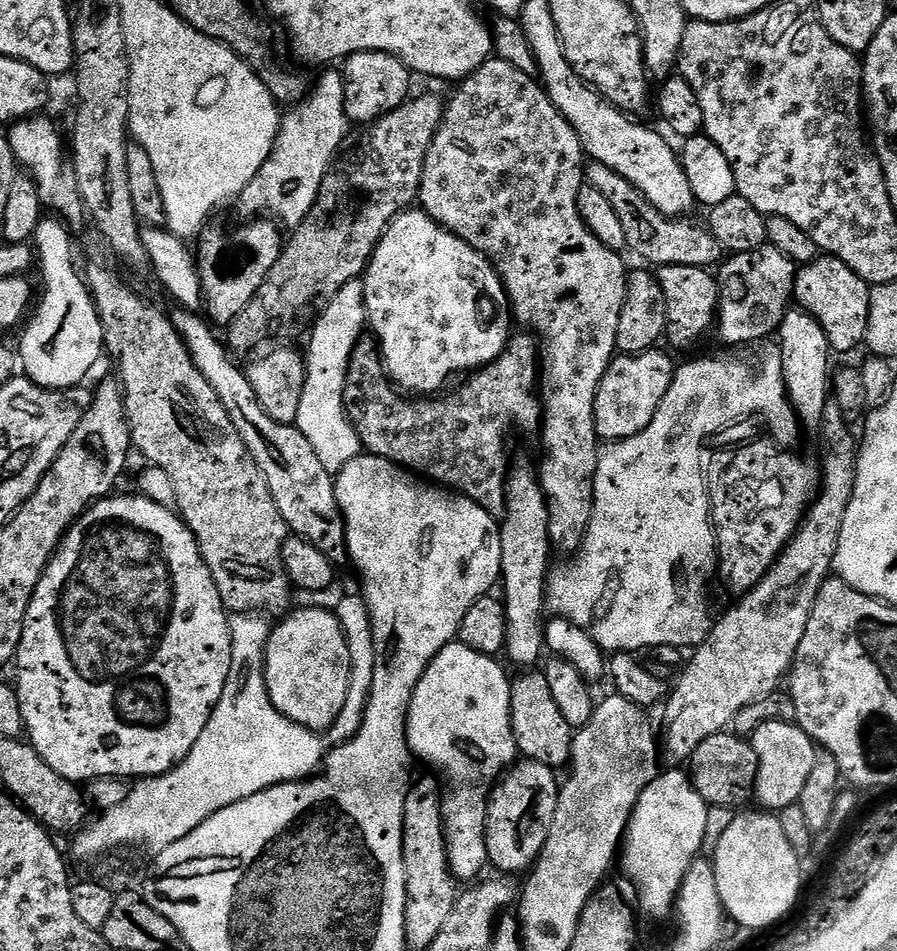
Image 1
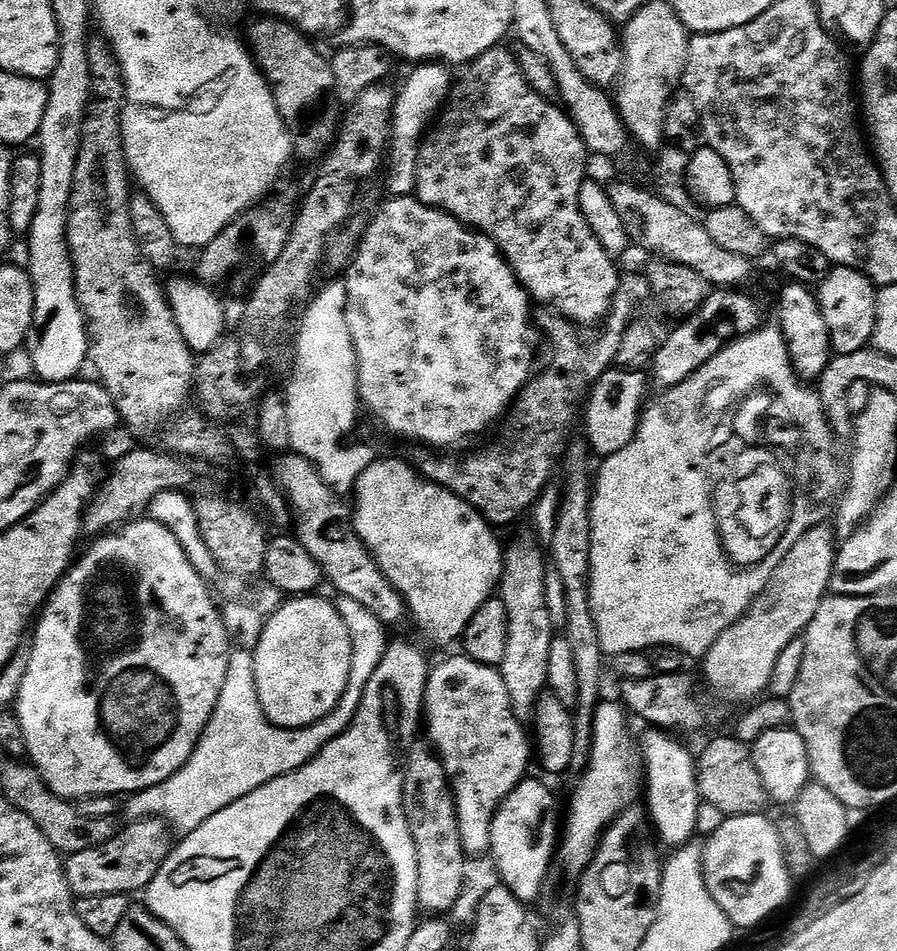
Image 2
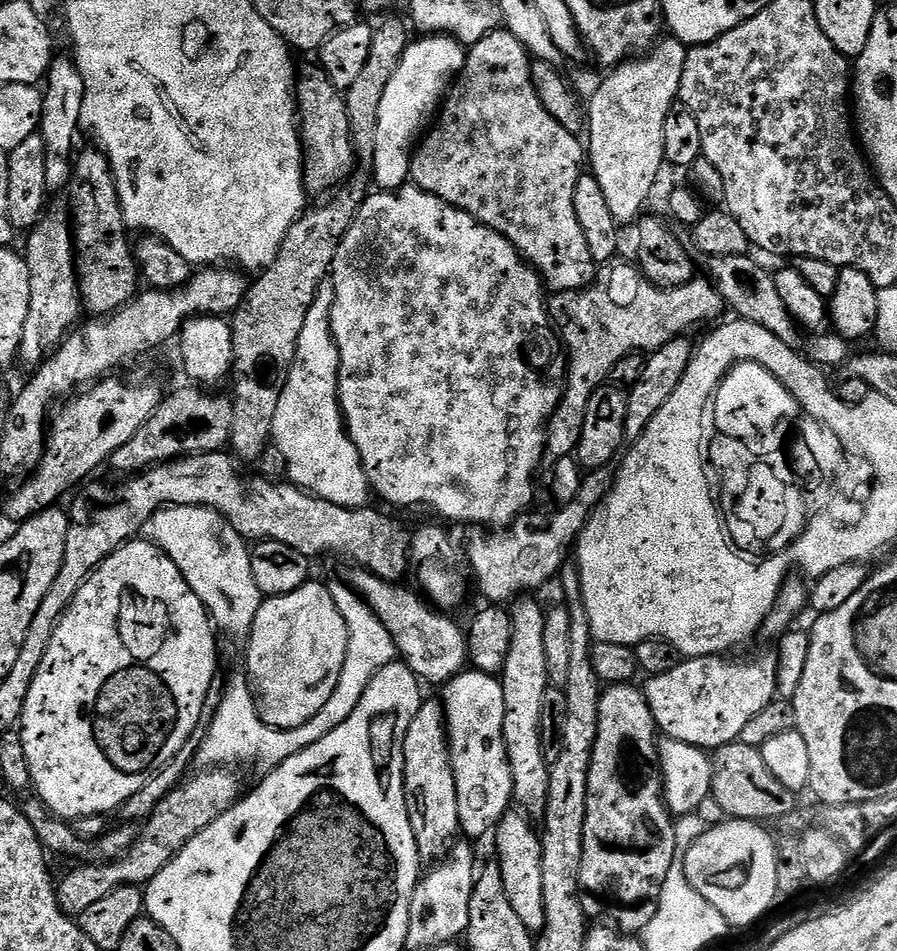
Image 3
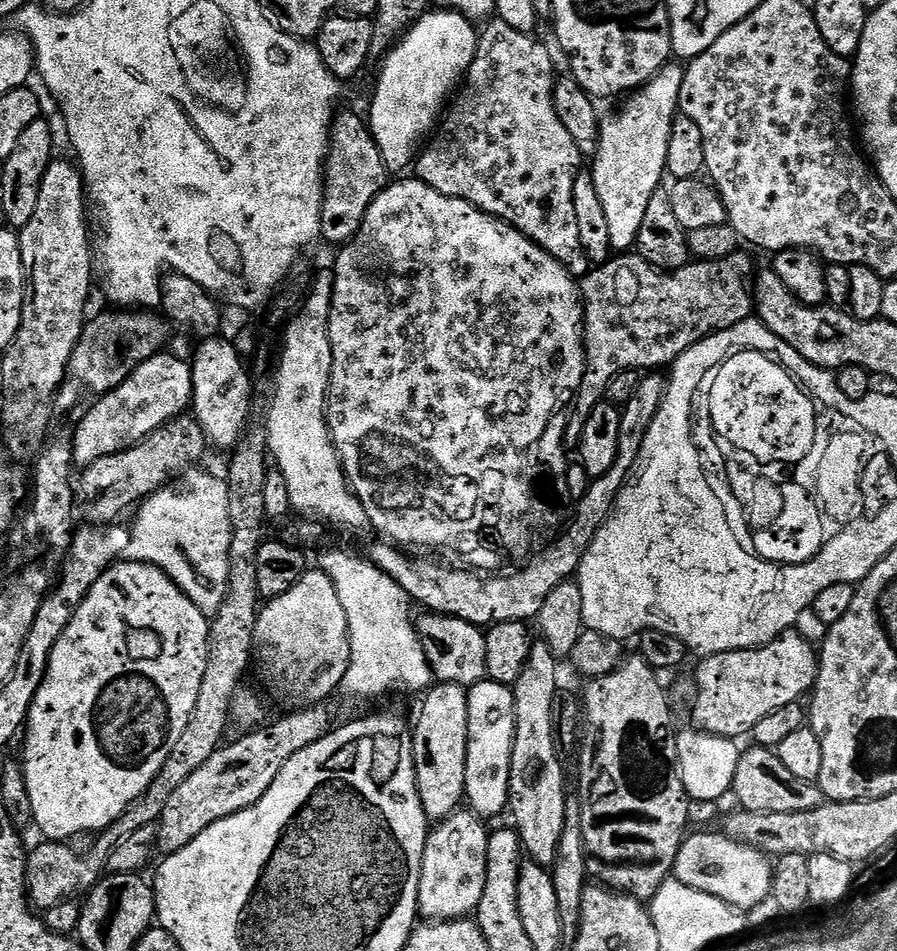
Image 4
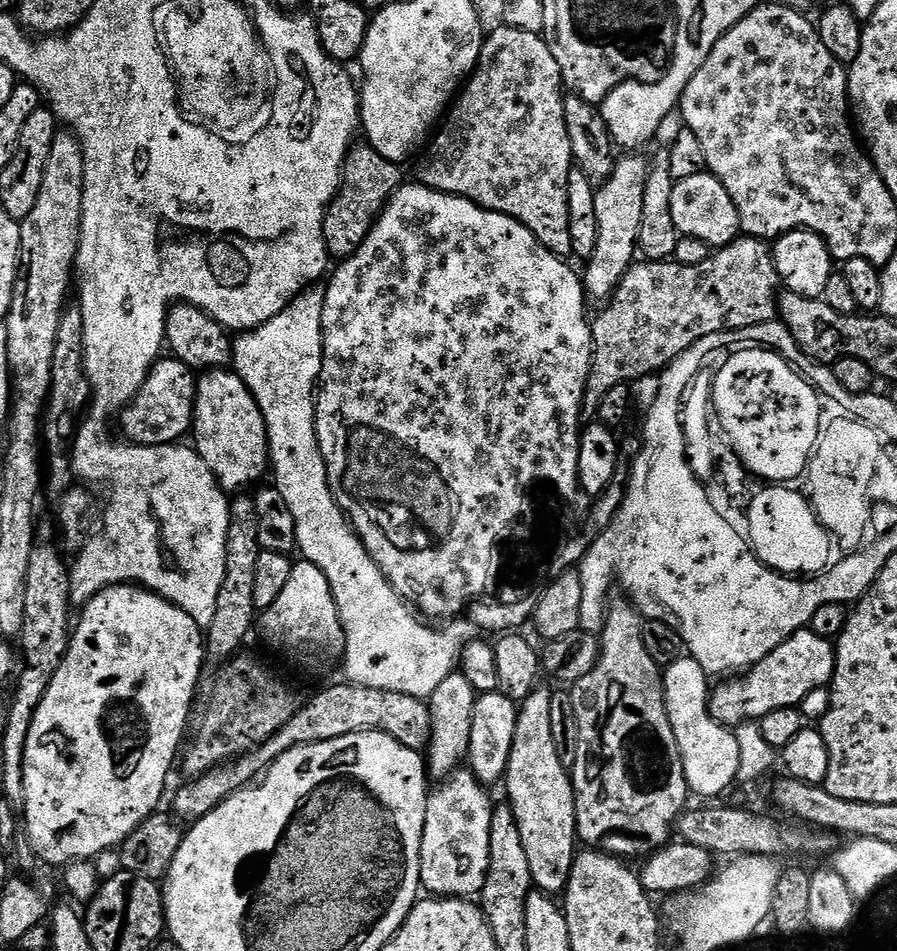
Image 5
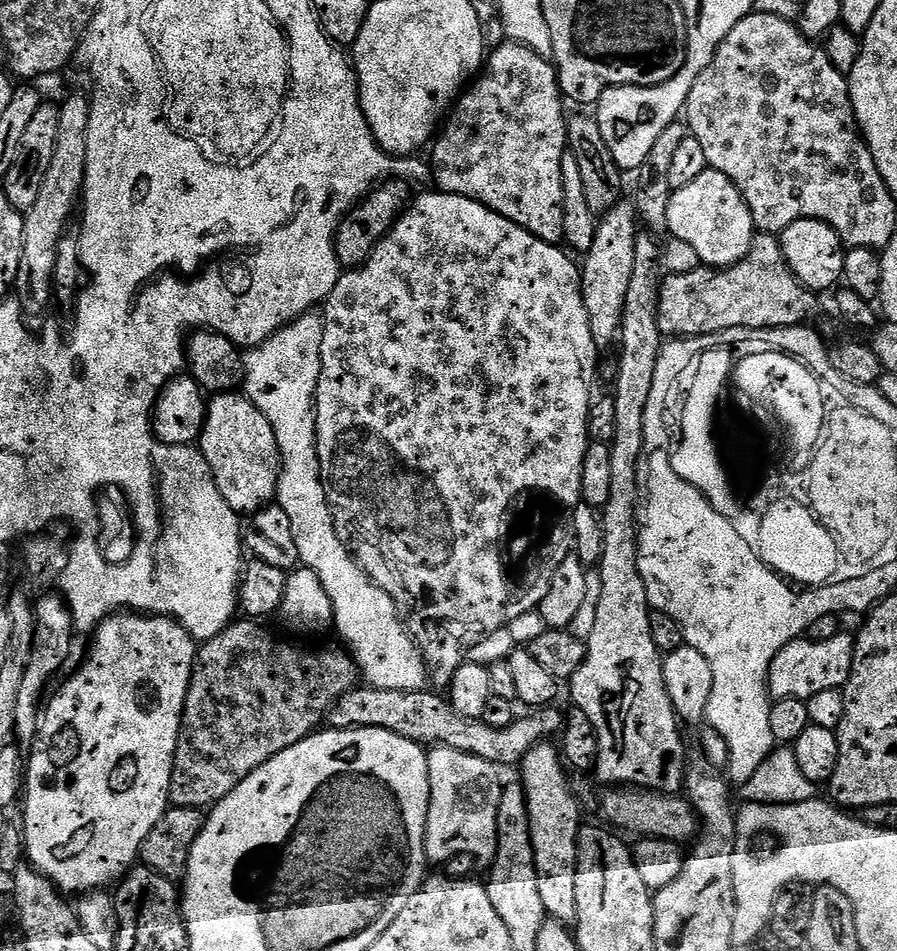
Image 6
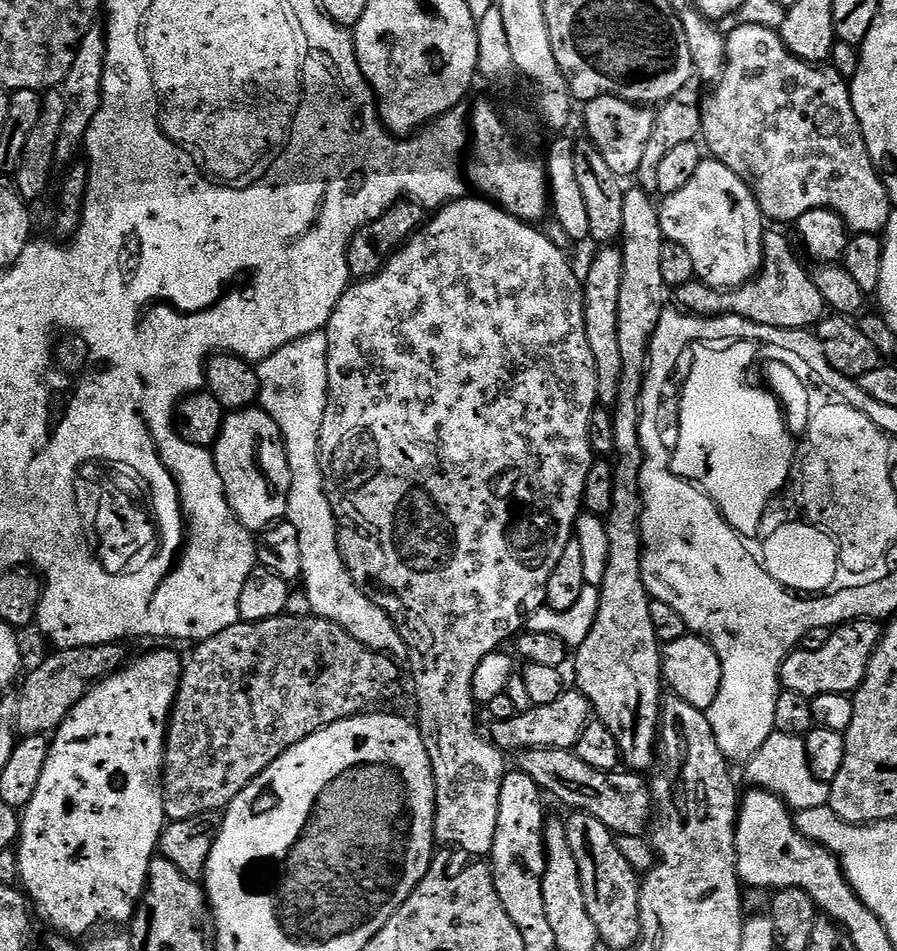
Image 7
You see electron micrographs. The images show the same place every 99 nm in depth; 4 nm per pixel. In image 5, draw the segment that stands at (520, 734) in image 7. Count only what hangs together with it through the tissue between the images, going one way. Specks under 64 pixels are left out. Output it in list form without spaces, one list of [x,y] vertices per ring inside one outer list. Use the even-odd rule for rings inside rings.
[[[343,683],[322,689],[305,708],[304,705],[299,707],[294,718],[262,746],[184,782],[188,784],[182,785],[176,792],[175,815],[181,821],[188,820],[187,822],[202,819],[213,812],[222,801],[228,800],[234,793],[263,777],[279,756],[286,754],[291,748],[299,748],[302,744],[330,742],[334,738],[346,738],[346,734],[359,732],[384,732],[415,752],[423,753],[427,749],[432,737],[432,715],[425,701],[394,690],[374,690],[370,686]]]

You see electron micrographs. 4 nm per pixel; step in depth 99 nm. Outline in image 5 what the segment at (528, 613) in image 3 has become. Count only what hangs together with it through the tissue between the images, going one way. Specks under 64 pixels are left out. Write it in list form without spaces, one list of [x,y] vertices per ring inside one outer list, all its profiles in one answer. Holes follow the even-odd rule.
[[[544,687],[535,688],[516,713],[514,746],[506,773],[506,802],[512,807],[514,822],[518,822],[518,834],[526,849],[526,862],[530,862],[533,885],[556,898],[568,891],[570,870],[578,855],[576,799],[569,769],[558,754],[558,746],[554,746],[554,726],[550,726],[553,689]]]

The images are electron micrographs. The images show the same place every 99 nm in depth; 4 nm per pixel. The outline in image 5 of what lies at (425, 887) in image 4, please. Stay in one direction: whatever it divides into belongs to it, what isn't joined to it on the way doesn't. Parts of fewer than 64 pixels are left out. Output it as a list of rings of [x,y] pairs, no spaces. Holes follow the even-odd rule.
[[[457,770],[439,785],[440,788],[431,793],[426,806],[426,822],[422,830],[422,854],[420,855],[420,886],[425,893],[431,894],[436,898],[476,898],[479,897],[480,891],[484,888],[486,874],[490,866],[490,822],[492,821],[492,809],[494,800],[488,797],[489,789],[484,785],[471,770]]]

